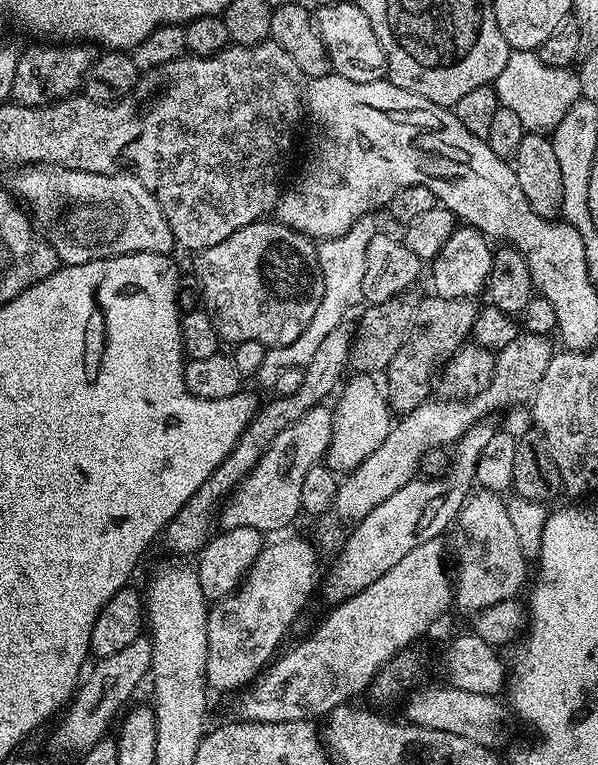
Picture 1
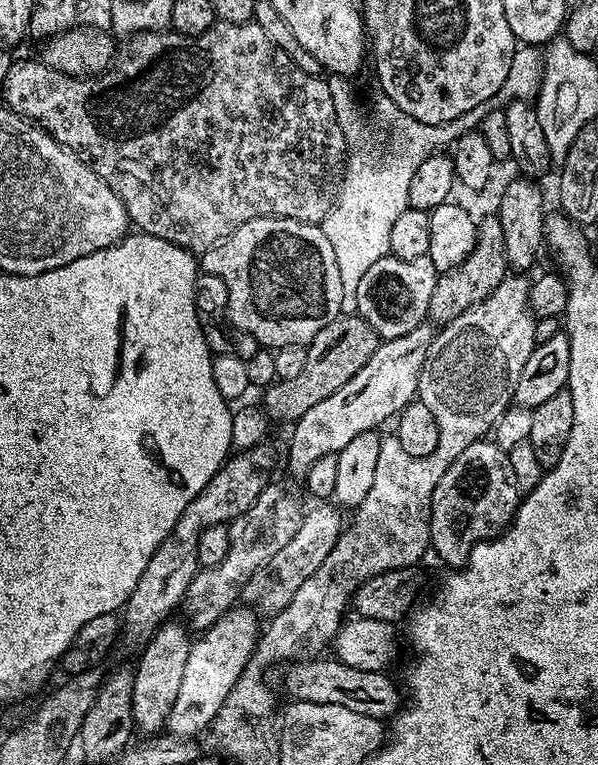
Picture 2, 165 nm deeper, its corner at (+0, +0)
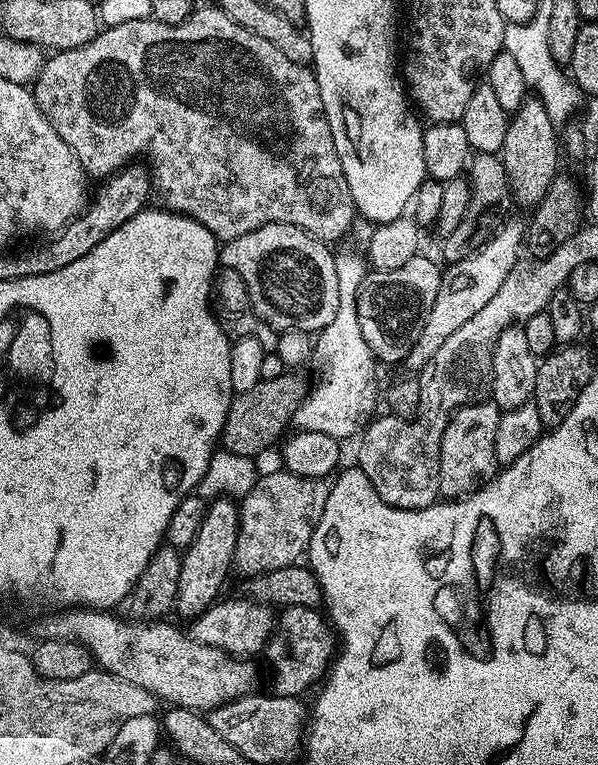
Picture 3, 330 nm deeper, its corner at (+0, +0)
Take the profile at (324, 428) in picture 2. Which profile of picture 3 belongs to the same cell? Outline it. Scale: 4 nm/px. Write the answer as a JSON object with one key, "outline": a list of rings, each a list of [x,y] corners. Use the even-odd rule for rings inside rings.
{"outline":[[[508,220],[504,224],[503,221],[502,226],[497,227],[476,251],[459,260],[457,264],[448,264],[443,269],[438,286],[438,298],[434,298],[430,318],[426,326],[422,326],[422,334],[418,334],[416,344],[410,350],[406,361],[407,367],[410,366],[413,370],[424,368],[426,362],[434,358],[442,342],[446,342],[446,338],[450,338],[454,330],[459,330],[463,324],[470,322],[470,318],[474,318],[474,314],[478,314],[478,310],[482,310],[482,306],[486,306],[486,302],[490,302],[490,298],[498,294],[506,274],[510,274],[510,270],[514,270],[518,263],[520,248],[522,252],[525,240],[526,228],[523,223]]]}

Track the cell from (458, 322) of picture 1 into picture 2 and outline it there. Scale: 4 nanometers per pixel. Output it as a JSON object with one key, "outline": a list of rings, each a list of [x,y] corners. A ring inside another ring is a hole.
{"outline":[[[492,214],[485,220],[481,219],[478,224],[474,250],[470,250],[470,254],[466,254],[466,258],[458,266],[437,275],[434,294],[430,294],[428,320],[433,325],[443,326],[449,320],[458,318],[458,314],[470,310],[478,302],[494,294],[494,290],[510,272],[504,250],[505,243],[502,242],[502,222],[499,215]]]}

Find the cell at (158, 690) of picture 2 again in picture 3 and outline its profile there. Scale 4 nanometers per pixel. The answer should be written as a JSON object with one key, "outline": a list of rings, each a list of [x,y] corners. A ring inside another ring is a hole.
{"outline":[[[232,498],[214,499],[208,505],[206,518],[198,530],[198,538],[188,548],[183,549],[180,561],[182,574],[178,574],[175,615],[185,616],[188,622],[203,614],[207,608],[217,603],[220,591],[228,580],[228,571],[233,571],[234,546],[238,542],[240,510]]]}

